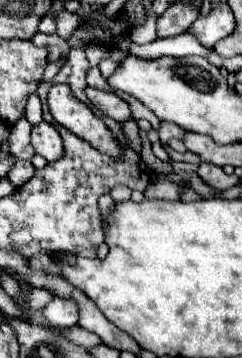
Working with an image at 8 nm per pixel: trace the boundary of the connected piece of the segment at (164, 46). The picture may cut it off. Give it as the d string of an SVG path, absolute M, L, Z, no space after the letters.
M183 32L179 36L169 36L169 38L157 38L151 44L131 44L129 46L129 54L143 58L143 60L155 60L161 56L189 56L189 54L197 54L197 56L209 56L211 50L201 46L197 38L193 38L193 34Z

